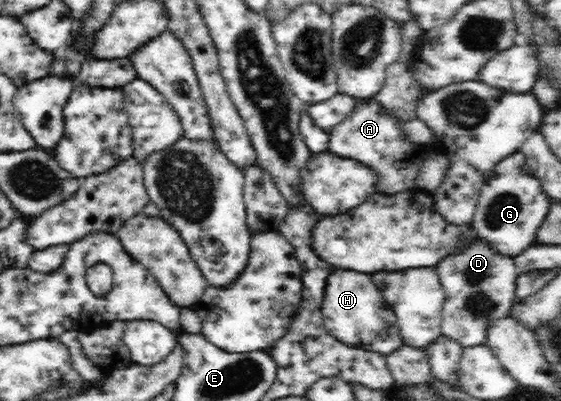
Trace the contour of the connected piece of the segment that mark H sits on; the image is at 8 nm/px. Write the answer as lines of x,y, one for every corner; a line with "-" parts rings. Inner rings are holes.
334,267
327,273
323,287
322,314
327,332
346,342
350,347
362,347
385,356
402,345
392,307
389,306
388,301
385,301
377,282
374,281
373,274

